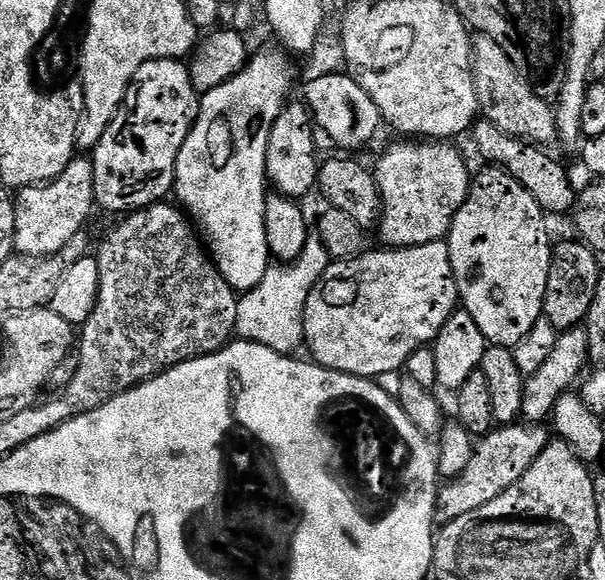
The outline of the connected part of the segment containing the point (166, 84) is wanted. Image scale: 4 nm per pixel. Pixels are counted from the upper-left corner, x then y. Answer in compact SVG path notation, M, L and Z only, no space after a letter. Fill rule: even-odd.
M175 58L150 60L138 68L134 80L128 85L128 95L120 105L120 111L106 128L101 142L91 151L90 159L94 174L95 205L101 210L113 210L123 215L135 212L145 206L154 206L165 201L167 194L173 193L176 184L178 152L186 144L186 136L191 132L200 111L201 95L196 93L191 83L191 72L183 61Z

